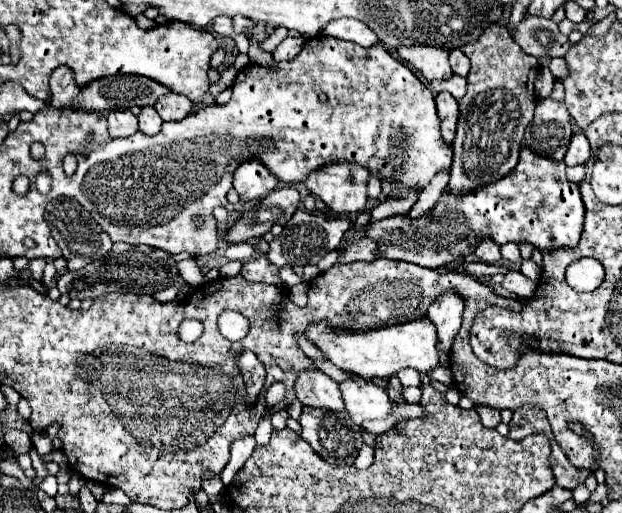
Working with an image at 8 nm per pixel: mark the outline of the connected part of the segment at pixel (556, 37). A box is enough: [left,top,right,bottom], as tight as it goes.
[509,16,571,58]

